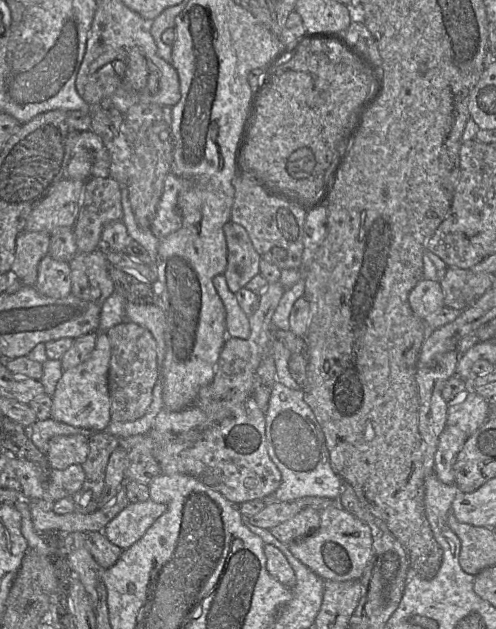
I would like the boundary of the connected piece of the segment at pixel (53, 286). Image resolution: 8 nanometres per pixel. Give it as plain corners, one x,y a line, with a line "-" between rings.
47,254
39,263
36,290
47,297
64,298
71,294
69,263
55,260

